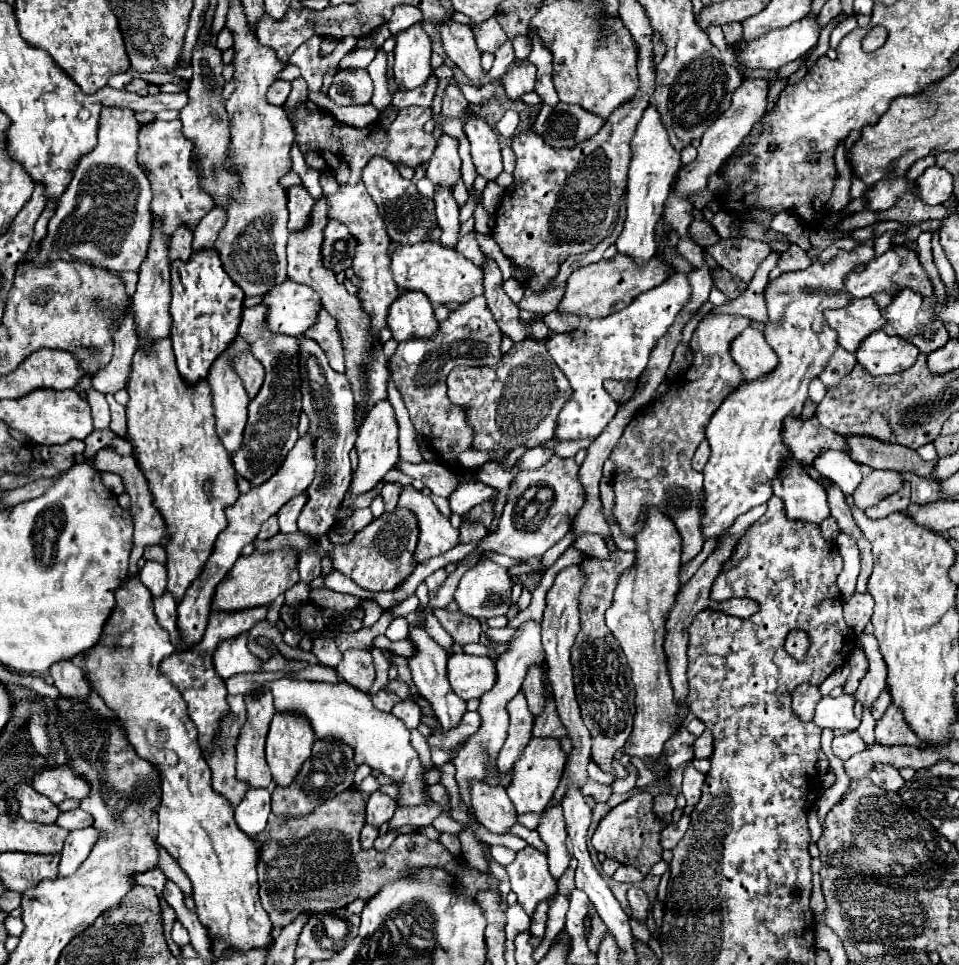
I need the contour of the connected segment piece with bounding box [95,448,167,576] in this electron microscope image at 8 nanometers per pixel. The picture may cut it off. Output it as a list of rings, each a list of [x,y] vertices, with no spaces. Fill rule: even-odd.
[[[99,450],[97,452],[97,460],[95,460],[95,468],[97,470],[107,470],[107,472],[115,472],[123,478],[123,484],[125,484],[125,492],[131,496],[131,504],[129,504],[129,514],[131,514],[131,520],[133,520],[133,526],[135,526],[135,534],[133,534],[133,552],[131,552],[131,560],[129,560],[129,575],[138,576],[139,568],[137,563],[139,558],[143,556],[143,550],[151,544],[159,544],[163,546],[165,540],[167,540],[167,528],[165,528],[165,522],[163,522],[163,516],[159,514],[159,510],[155,508],[153,504],[153,498],[151,498],[151,492],[149,492],[149,486],[147,486],[147,480],[145,476],[141,474],[137,462],[133,456],[119,456],[115,450]]]

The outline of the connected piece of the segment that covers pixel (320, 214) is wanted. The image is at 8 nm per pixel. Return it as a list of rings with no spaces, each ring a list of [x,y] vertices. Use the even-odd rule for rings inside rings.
[[[321,194],[321,198],[315,200],[313,212],[311,212],[311,226],[307,230],[299,230],[299,234],[291,232],[289,234],[289,244],[287,244],[287,260],[289,260],[289,278],[299,284],[311,286],[319,296],[321,296],[321,306],[337,320],[341,340],[343,340],[343,350],[345,350],[345,366],[347,366],[347,378],[351,382],[351,390],[355,394],[355,414],[359,420],[365,420],[367,412],[375,402],[387,400],[387,358],[383,354],[383,342],[371,334],[371,318],[367,318],[367,312],[363,310],[359,296],[349,294],[347,288],[335,278],[333,270],[327,270],[323,266],[323,256],[321,256],[321,244],[323,244],[323,226],[329,222],[329,206],[327,206],[327,196]]]

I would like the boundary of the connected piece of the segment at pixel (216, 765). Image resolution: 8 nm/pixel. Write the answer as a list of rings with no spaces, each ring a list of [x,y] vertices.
[[[229,714],[223,720],[221,734],[217,738],[217,748],[213,750],[211,758],[207,758],[207,764],[213,772],[213,790],[221,796],[225,796],[233,808],[239,806],[249,786],[245,782],[239,782],[235,778],[235,744],[239,736],[239,724],[233,714]]]

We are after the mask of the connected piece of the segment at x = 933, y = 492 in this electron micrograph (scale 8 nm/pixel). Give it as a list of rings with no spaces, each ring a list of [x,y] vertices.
[[[902,473],[901,476],[911,482],[913,486],[913,492],[911,492],[911,500],[917,502],[917,504],[927,504],[927,502],[933,502],[933,500],[939,500],[939,484],[935,480],[929,480],[929,478],[921,478],[917,474]]]

